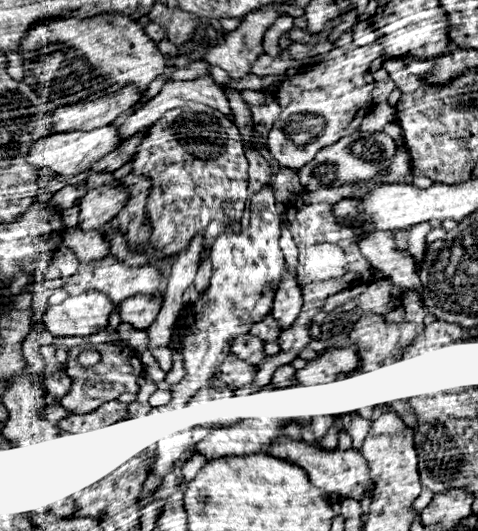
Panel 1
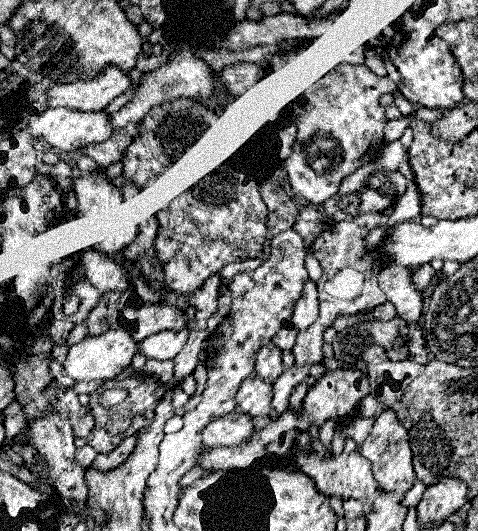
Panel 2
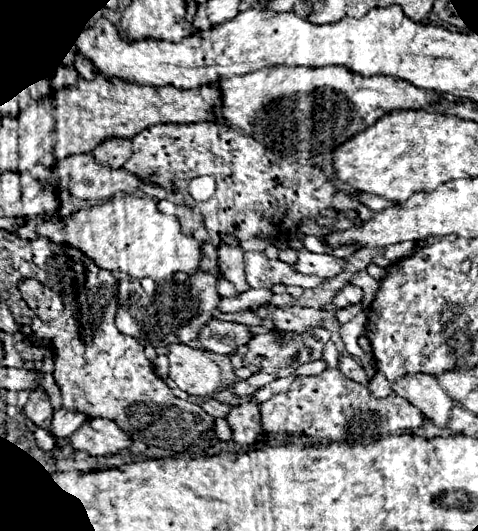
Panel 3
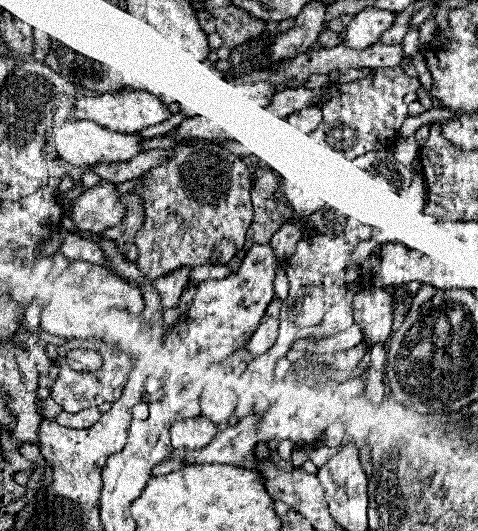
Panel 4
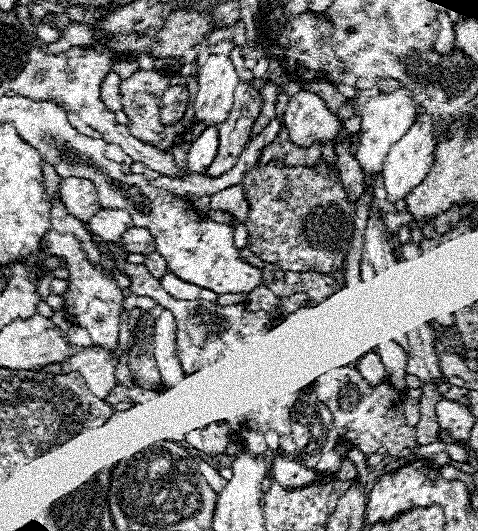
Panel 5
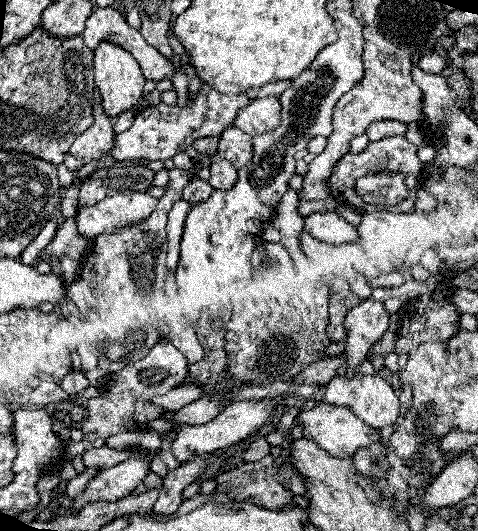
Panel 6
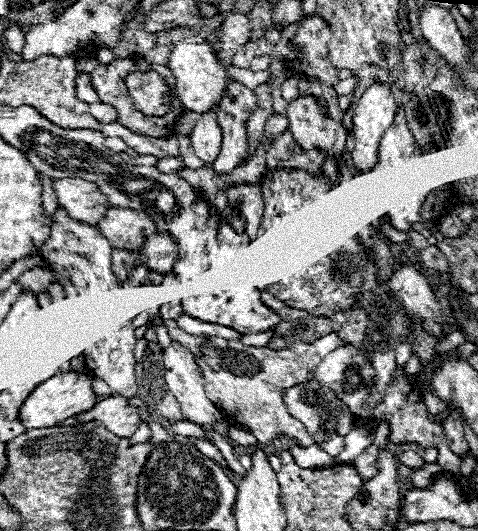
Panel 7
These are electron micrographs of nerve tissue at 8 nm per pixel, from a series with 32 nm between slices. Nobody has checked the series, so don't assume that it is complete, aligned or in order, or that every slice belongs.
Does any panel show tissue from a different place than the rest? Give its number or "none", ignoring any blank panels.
3

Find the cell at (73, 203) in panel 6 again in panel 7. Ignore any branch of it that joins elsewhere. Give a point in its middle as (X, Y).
(189, 430)

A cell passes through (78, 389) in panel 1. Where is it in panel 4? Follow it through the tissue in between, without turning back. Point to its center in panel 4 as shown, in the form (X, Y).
(74, 391)

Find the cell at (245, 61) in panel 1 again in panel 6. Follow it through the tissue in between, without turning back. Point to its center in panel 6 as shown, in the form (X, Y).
(170, 497)

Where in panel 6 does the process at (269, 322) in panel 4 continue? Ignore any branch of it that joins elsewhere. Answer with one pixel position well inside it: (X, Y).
(174, 228)

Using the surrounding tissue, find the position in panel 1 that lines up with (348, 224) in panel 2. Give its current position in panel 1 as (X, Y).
(321, 192)

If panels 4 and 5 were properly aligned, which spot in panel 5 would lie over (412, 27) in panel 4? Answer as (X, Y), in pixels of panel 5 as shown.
(450, 449)

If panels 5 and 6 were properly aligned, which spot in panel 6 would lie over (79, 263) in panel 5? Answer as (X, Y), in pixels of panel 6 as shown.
(193, 119)

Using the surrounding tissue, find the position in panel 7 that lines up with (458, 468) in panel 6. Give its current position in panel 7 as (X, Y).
(425, 20)

